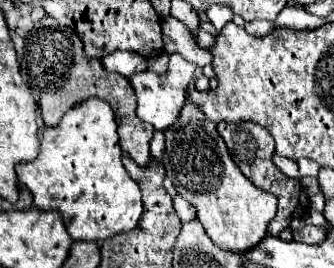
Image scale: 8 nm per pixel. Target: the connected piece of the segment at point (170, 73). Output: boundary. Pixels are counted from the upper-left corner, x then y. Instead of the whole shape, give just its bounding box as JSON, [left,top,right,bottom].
[130,53,196,131]

